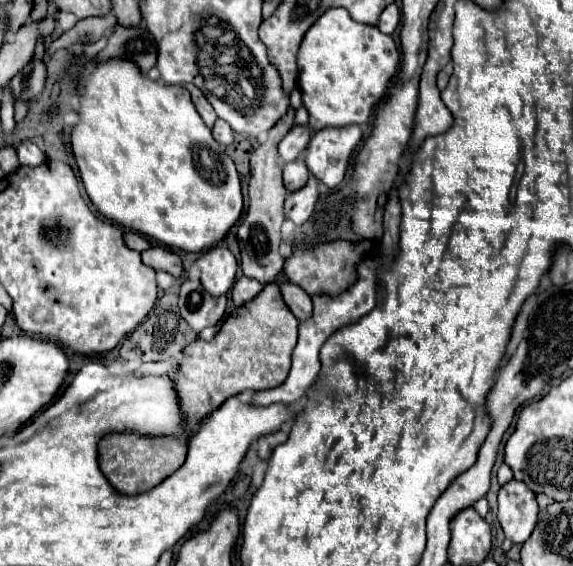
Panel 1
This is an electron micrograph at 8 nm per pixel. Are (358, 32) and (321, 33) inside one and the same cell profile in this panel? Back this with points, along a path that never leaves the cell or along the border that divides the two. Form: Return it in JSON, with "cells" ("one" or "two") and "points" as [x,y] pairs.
{"cells":"one","points":[[340,34]]}

